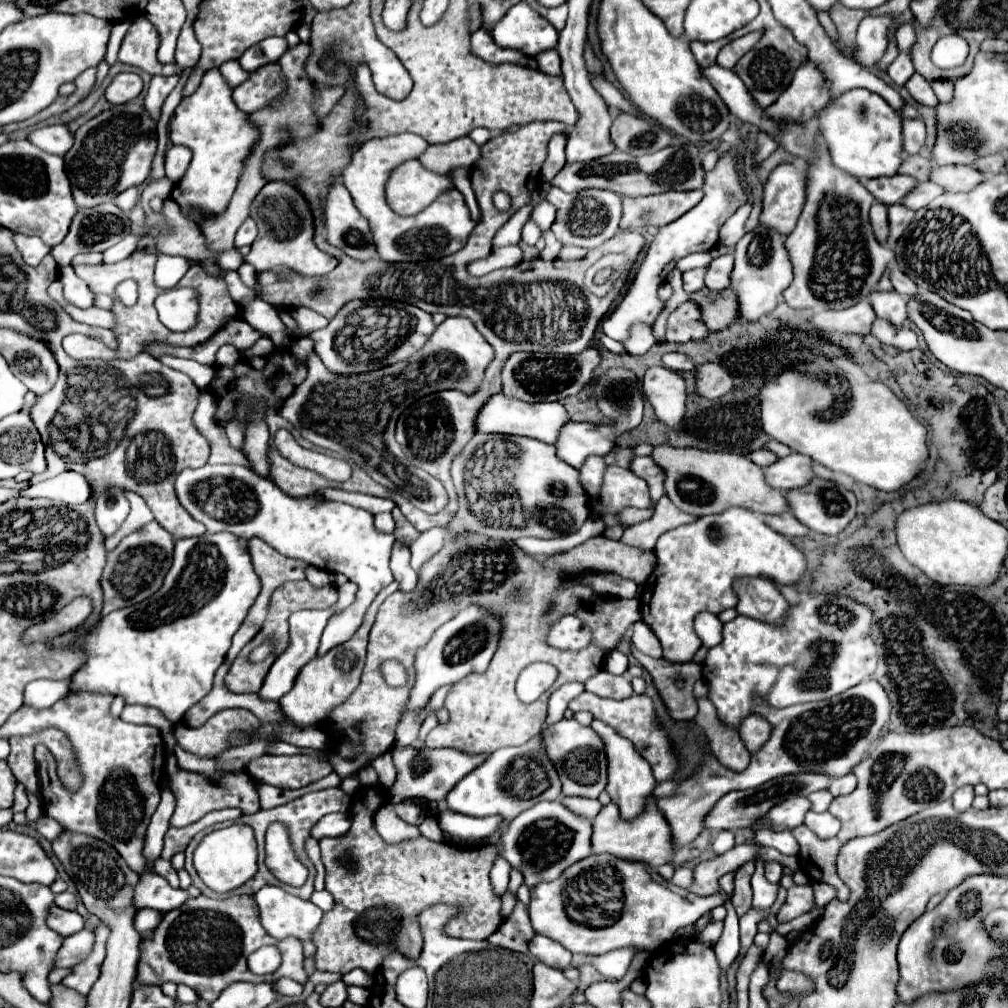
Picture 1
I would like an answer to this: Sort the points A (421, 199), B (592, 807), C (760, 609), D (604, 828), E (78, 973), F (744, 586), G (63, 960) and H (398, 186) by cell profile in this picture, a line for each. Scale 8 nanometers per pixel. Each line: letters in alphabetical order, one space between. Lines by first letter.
A H
B
C F
D
E
G

